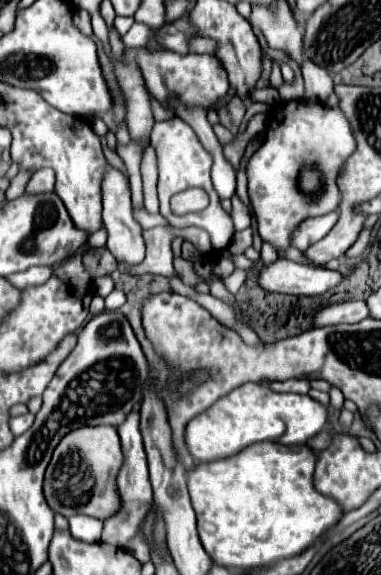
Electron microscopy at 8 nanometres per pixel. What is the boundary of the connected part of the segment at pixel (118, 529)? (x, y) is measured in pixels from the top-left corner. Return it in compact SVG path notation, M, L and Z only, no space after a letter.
M131 412L127 416L127 420L117 430L119 430L119 436L121 436L121 446L123 446L123 456L125 456L125 464L123 464L123 470L119 472L117 486L119 486L119 494L123 498L125 508L119 514L115 514L115 518L109 518L105 522L101 542L113 544L113 546L123 546L123 542L127 542L129 538L135 536L135 530L139 528L139 522L151 510L153 492L151 492L151 482L149 482L147 454L145 454L145 446L143 446L143 436L141 436L141 430L139 430L139 412Z

